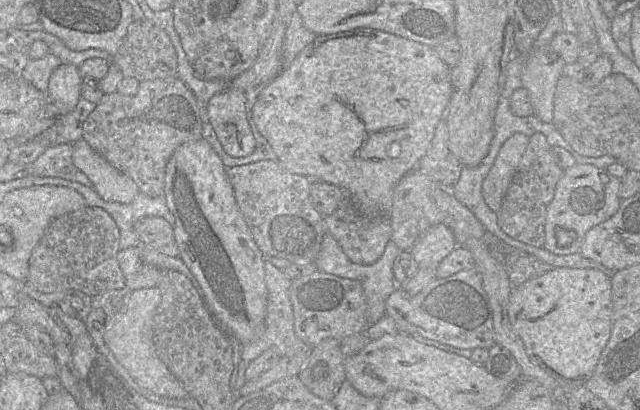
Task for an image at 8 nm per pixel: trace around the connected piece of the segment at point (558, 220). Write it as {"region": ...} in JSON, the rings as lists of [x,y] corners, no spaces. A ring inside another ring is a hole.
{"region":[[[575,164],[564,170],[547,207],[543,248],[556,255],[579,252],[588,230],[609,219],[619,209],[620,184],[620,178],[591,164]]]}

